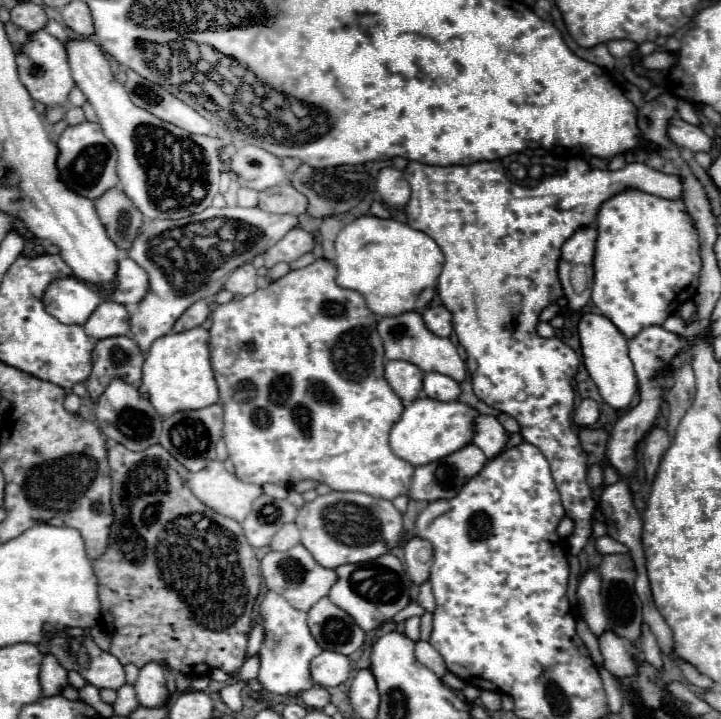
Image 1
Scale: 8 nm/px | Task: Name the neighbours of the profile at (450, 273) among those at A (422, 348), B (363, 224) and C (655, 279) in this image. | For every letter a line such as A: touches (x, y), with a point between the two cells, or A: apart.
A: touches (466, 369)
B: touches (436, 245)
C: touches (635, 188)

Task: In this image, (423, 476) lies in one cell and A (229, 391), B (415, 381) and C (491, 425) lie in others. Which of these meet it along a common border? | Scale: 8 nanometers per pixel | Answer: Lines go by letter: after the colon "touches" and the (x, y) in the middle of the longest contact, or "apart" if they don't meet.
A: touches (411, 480)
B: apart
C: touches (481, 450)

